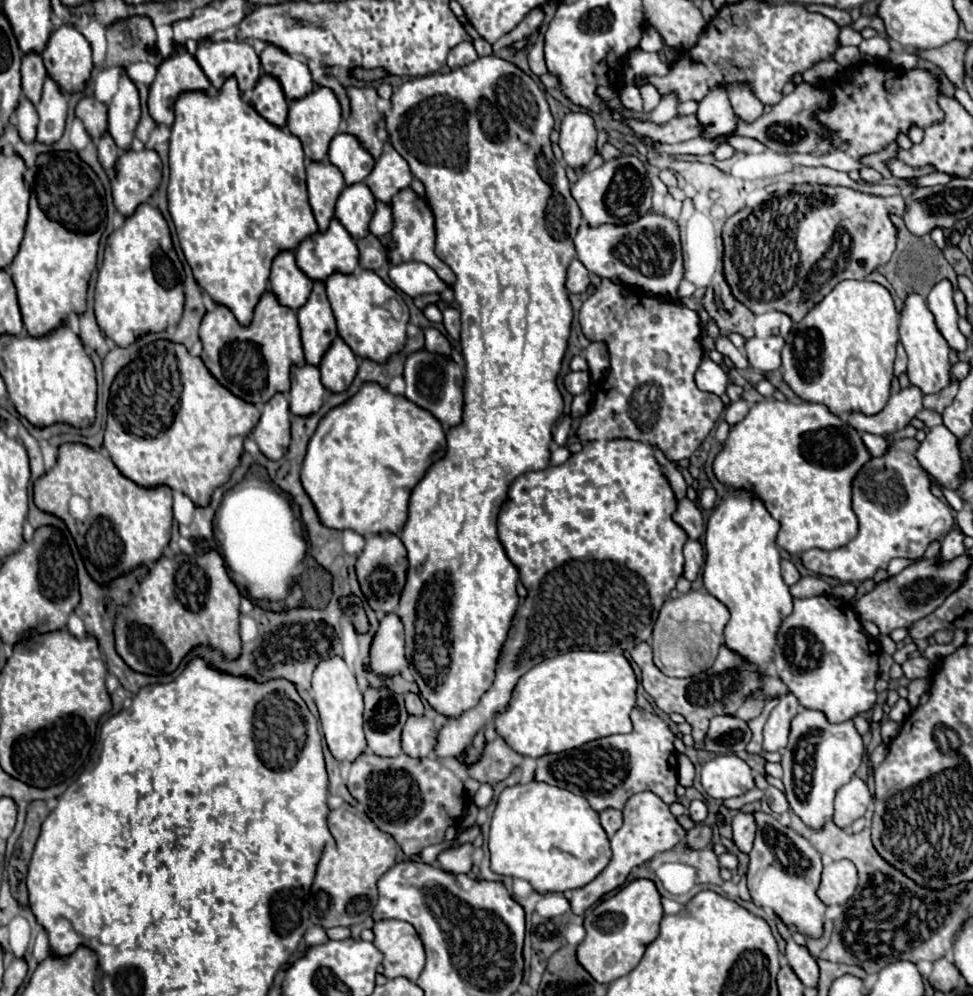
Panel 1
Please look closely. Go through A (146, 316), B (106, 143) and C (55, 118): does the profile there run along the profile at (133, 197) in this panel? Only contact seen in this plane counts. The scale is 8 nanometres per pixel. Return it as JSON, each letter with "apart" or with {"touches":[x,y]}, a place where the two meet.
{"A":{"touches":[134,208]},"B":{"touches":[115,161]},"C":"apart"}

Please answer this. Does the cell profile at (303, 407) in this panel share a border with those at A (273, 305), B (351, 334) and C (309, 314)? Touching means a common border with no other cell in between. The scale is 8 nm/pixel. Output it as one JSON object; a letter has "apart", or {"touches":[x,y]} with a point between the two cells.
{"A":{"touches":[290,374]},"B":"apart","C":{"touches":[312,364]}}

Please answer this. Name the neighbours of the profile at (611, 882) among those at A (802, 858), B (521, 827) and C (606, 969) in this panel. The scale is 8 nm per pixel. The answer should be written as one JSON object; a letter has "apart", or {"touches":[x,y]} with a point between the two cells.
{"A":"apart","B":{"touches":[600,872]},"C":{"touches":[606,895]}}

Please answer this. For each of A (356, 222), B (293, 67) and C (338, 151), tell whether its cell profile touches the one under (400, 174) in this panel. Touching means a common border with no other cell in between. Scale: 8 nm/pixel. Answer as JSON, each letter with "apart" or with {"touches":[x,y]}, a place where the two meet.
{"A":{"touches":[370,190]},"B":"apart","C":{"touches":[370,170]}}

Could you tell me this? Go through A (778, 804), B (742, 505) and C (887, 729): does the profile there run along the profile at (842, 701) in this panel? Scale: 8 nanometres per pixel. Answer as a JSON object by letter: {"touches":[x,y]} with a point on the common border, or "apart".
{"A":"apart","B":{"touches":[778,628]},"C":"apart"}

